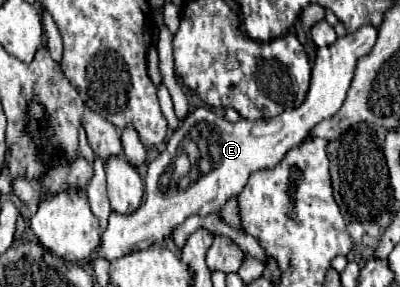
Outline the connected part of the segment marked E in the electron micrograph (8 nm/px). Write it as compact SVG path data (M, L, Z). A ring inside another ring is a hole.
M363 26L353 34L337 38L325 48L319 48L311 72L311 88L307 92L305 102L299 108L281 112L275 118L243 118L233 124L207 106L195 108L179 124L179 130L175 130L175 134L169 138L165 152L149 164L145 176L145 200L139 210L129 216L117 212L109 216L109 224L101 234L101 242L93 258L105 258L111 262L129 252L149 248L149 244L163 244L165 238L171 238L173 230L183 224L189 216L207 216L219 212L229 198L235 198L241 192L253 172L261 168L273 168L291 148L295 148L307 138L307 132L315 124L333 116L343 106L357 60L371 52L375 40L377 28ZM181 148L187 156L187 168L183 164L183 176L173 178L175 160Z

